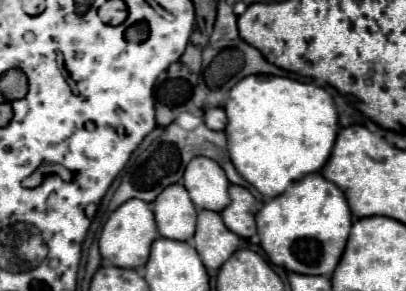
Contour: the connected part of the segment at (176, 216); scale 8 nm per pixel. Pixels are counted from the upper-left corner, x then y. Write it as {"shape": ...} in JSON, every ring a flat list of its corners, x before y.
{"shape":[[182,184,166,186,152,202,158,232,170,240,190,240,196,228,196,206]]}

